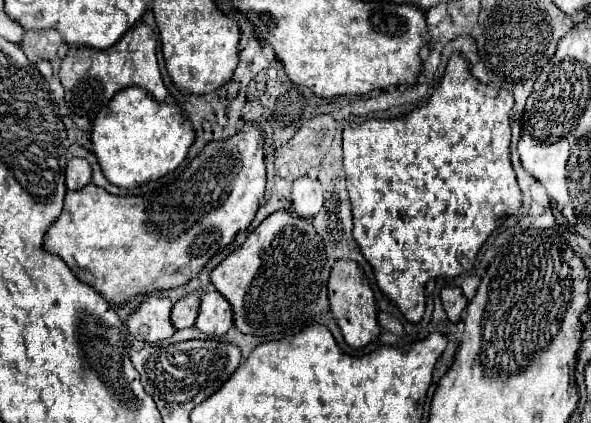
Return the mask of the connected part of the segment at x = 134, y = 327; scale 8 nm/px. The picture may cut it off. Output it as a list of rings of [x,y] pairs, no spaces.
[[[145,298],[127,320],[129,332],[145,344],[157,344],[159,340],[171,338],[177,332],[171,322],[171,308],[173,302],[169,298]]]

